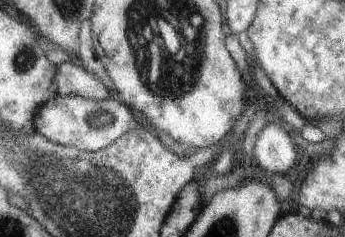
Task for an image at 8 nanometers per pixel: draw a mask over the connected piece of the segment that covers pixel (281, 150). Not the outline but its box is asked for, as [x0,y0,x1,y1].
[252,118,295,175]

